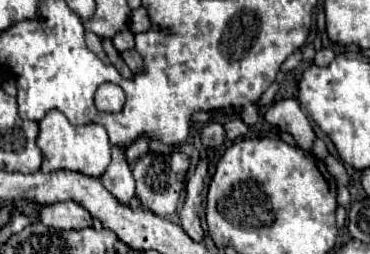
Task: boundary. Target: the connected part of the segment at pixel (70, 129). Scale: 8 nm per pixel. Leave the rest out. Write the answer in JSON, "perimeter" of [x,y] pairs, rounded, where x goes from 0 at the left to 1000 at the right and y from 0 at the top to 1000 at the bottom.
{"perimeter":[[[141,429],[103,492],[108,492],[108,524],[103,524],[97,571],[114,594],[108,673],[135,681],[157,665],[189,665],[189,673],[211,673],[243,697],[270,697],[281,665],[292,657],[303,594],[297,594],[292,524],[281,516],[281,500],[270,500],[270,484],[238,484],[238,492],[200,500],[184,484],[184,469],[162,437]]]}

